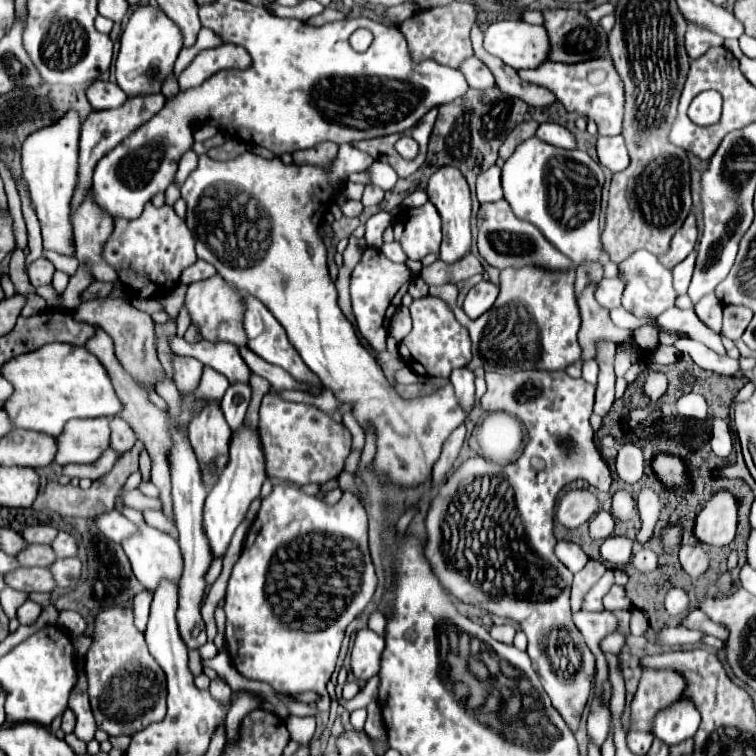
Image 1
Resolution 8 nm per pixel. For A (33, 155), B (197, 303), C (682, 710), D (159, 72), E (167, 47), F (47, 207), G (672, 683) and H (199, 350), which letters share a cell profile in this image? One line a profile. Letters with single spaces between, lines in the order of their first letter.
A F
B
C
D E
G
H

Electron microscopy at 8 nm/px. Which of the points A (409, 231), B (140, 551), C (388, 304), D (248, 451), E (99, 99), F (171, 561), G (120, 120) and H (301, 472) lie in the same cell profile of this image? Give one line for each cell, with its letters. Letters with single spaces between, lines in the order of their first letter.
A
B F
C
D
E
G
H

